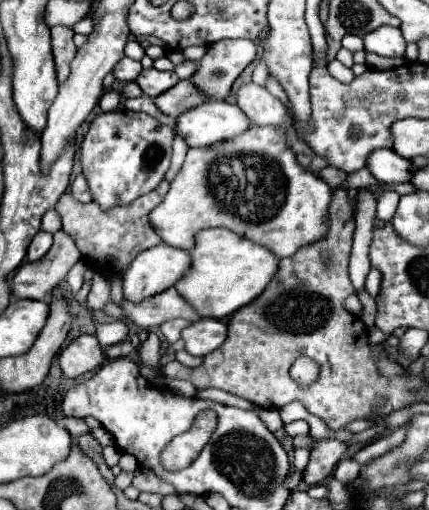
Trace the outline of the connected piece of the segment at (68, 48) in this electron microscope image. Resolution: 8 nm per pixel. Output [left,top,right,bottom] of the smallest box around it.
[51,25,76,84]

